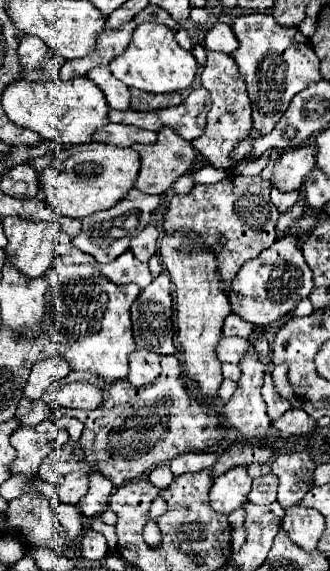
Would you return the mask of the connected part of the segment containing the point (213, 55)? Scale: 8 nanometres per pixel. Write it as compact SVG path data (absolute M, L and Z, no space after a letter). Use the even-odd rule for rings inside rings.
M207 52L207 66L201 74L203 88L211 92L213 98L213 108L209 110L207 116L207 128L201 138L193 142L193 148L203 154L209 164L217 168L231 168L235 162L229 158L231 150L237 146L237 142L245 140L249 136L249 130L253 128L251 120L251 102L247 98L247 88L245 80L241 78L235 60L229 54L223 52Z

